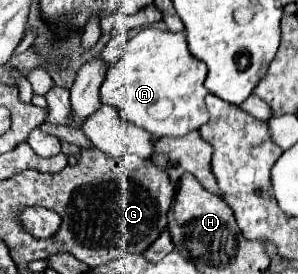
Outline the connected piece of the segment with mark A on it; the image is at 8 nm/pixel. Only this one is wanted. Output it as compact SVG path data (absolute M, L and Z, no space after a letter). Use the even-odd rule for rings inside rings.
M144 27L126 43L120 61L106 73L100 87L100 99L102 103L116 107L126 121L148 129L152 135L180 137L208 123L204 105L208 89L204 87L204 79L206 65L192 57L184 33Z

